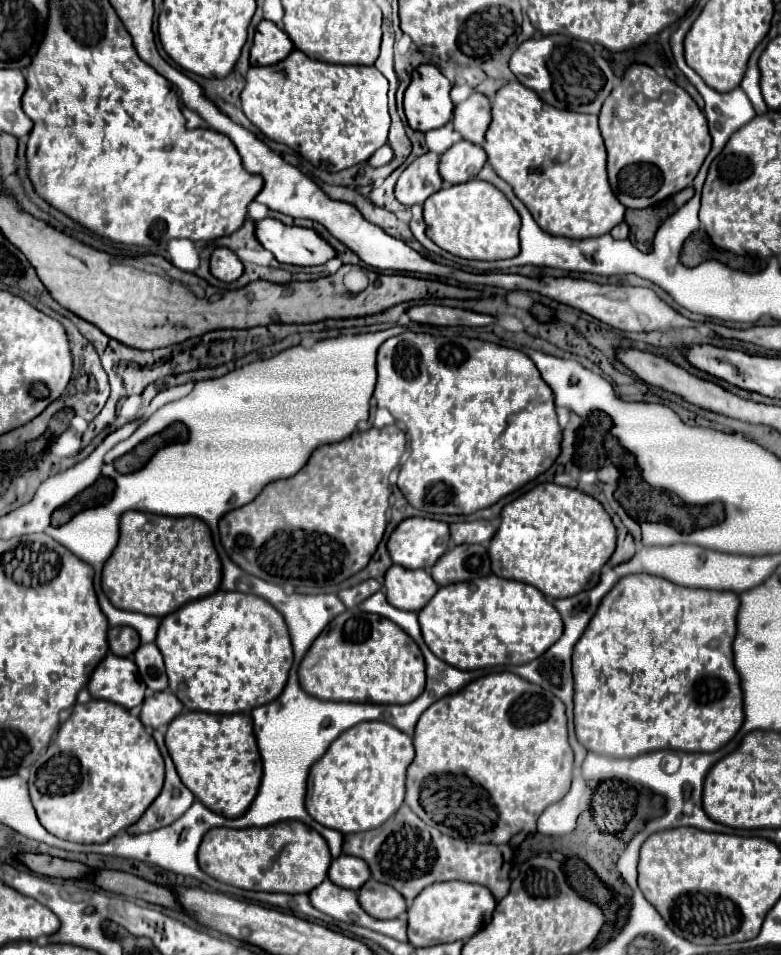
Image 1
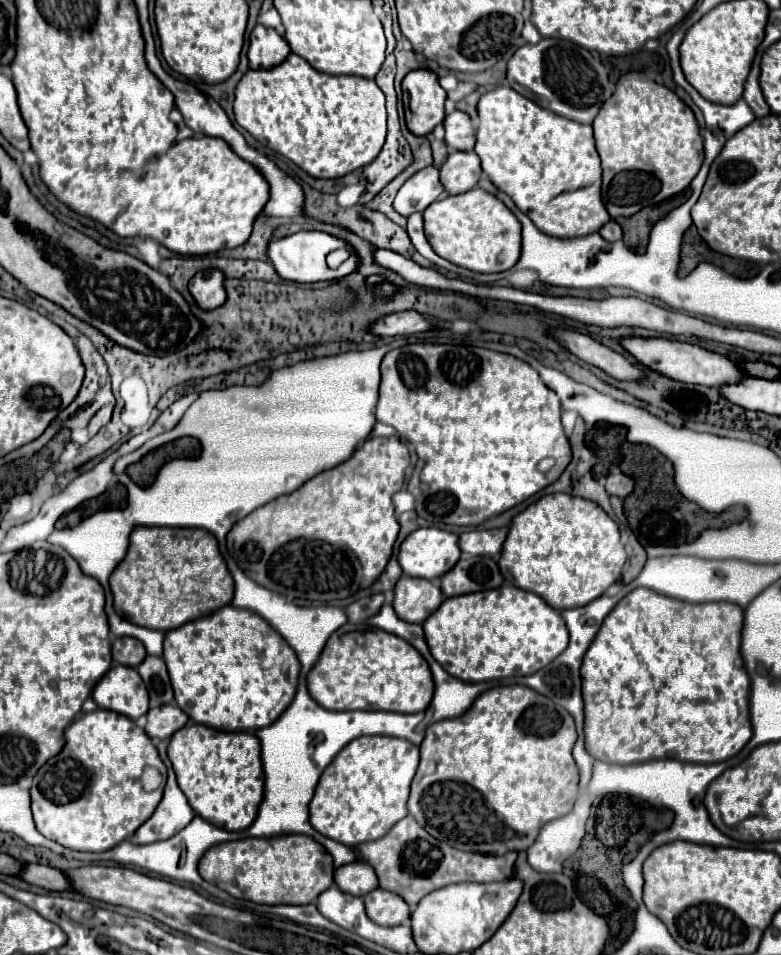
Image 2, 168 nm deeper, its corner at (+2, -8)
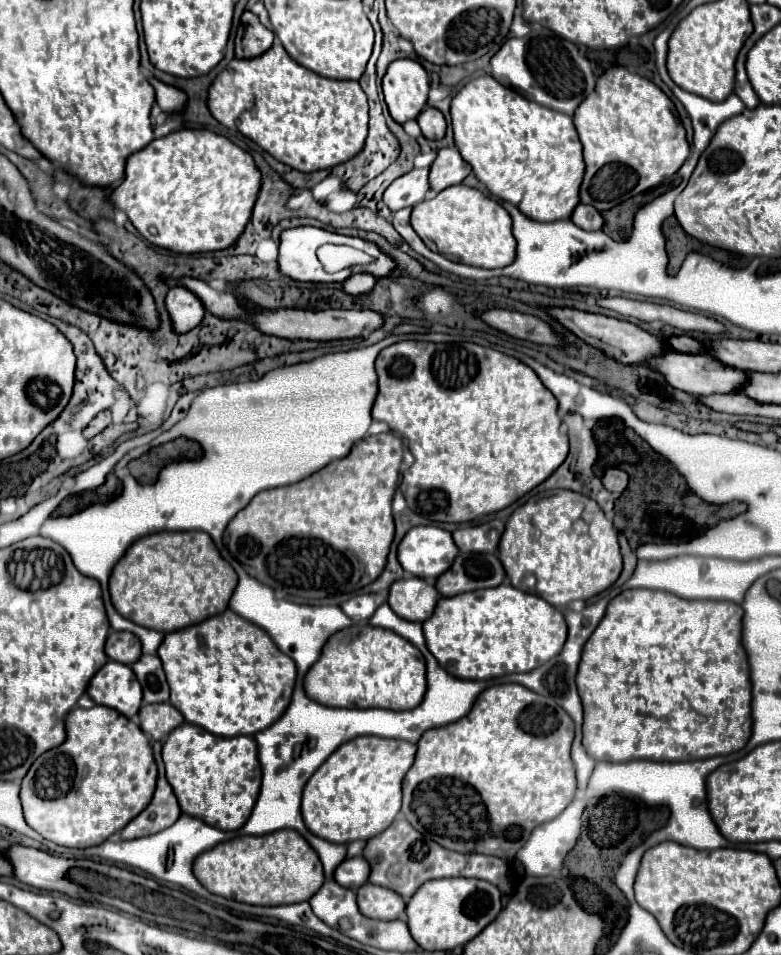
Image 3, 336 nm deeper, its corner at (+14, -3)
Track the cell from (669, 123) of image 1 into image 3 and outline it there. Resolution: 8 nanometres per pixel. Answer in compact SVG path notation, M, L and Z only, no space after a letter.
M612 66L598 78L594 92L576 108L574 126L580 134L586 162L580 202L600 212L658 186L678 172L690 152L686 130L672 100L654 82L622 66Z

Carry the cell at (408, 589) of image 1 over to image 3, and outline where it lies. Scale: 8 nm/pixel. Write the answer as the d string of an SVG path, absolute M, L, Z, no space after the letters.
M402 578L390 586L388 604L398 616L410 622L424 622L432 616L440 594L422 578Z

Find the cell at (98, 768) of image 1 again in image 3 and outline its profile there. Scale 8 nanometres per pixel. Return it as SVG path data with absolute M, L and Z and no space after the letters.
M108 706L74 708L66 716L66 742L44 752L22 780L20 800L30 828L68 848L90 848L120 832L152 800L157 765L146 734Z

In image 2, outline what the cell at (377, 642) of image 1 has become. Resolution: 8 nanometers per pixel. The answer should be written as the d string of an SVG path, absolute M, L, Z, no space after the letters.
M340 629L324 645L306 677L310 697L330 711L398 711L416 713L428 707L434 681L424 657L402 637L380 629Z

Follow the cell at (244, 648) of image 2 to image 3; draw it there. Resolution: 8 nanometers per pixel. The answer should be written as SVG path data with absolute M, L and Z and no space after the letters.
M230 610L166 634L158 656L170 684L170 704L184 714L186 722L214 736L254 736L272 726L292 700L294 660L280 652L262 628Z

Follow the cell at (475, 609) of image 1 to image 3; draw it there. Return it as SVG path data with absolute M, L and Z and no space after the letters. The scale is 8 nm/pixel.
M508 584L478 592L464 592L452 598L440 598L434 616L422 622L422 628L426 646L434 654L438 664L442 664L442 668L452 676L464 680L490 680L514 672L532 672L534 668L560 654L568 636L564 614L558 608L534 594L526 594Z

